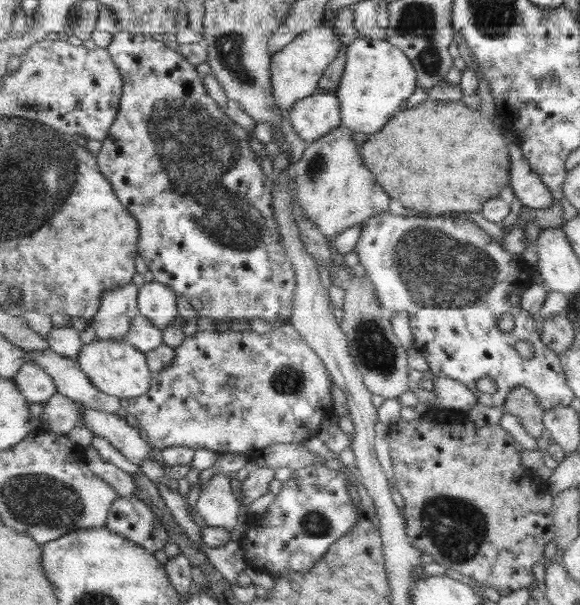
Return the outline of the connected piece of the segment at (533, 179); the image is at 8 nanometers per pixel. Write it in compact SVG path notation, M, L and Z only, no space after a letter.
M509 145L509 154L512 155L512 191L522 206L542 209L555 204L551 190L543 178L533 172L519 145Z

